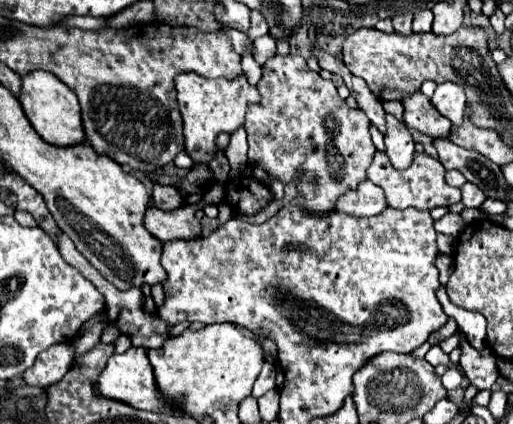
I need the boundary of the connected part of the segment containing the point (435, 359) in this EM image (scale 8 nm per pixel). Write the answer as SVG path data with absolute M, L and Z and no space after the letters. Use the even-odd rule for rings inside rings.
M434 345L434 347L432 347L428 353L426 353L426 361L428 361L430 365L434 365L434 367L436 367L436 365L448 365L448 367L452 367L452 369L458 369L460 373L464 373L460 365L452 365L452 363L450 363L448 355L446 355L446 353L444 353L444 351L442 351L438 345Z

